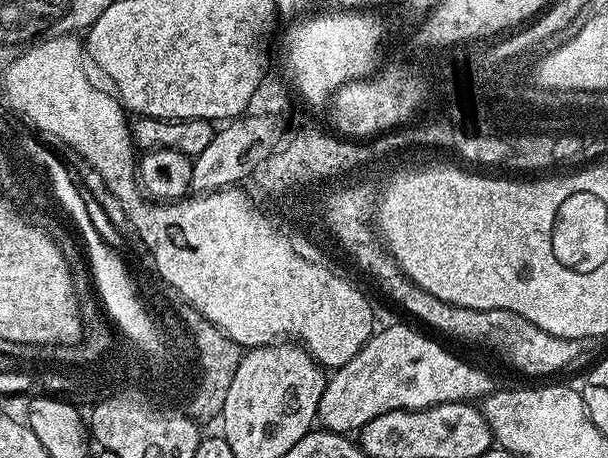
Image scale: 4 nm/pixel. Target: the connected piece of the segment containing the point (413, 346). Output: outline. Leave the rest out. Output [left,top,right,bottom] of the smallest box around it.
[316,326,494,435]

